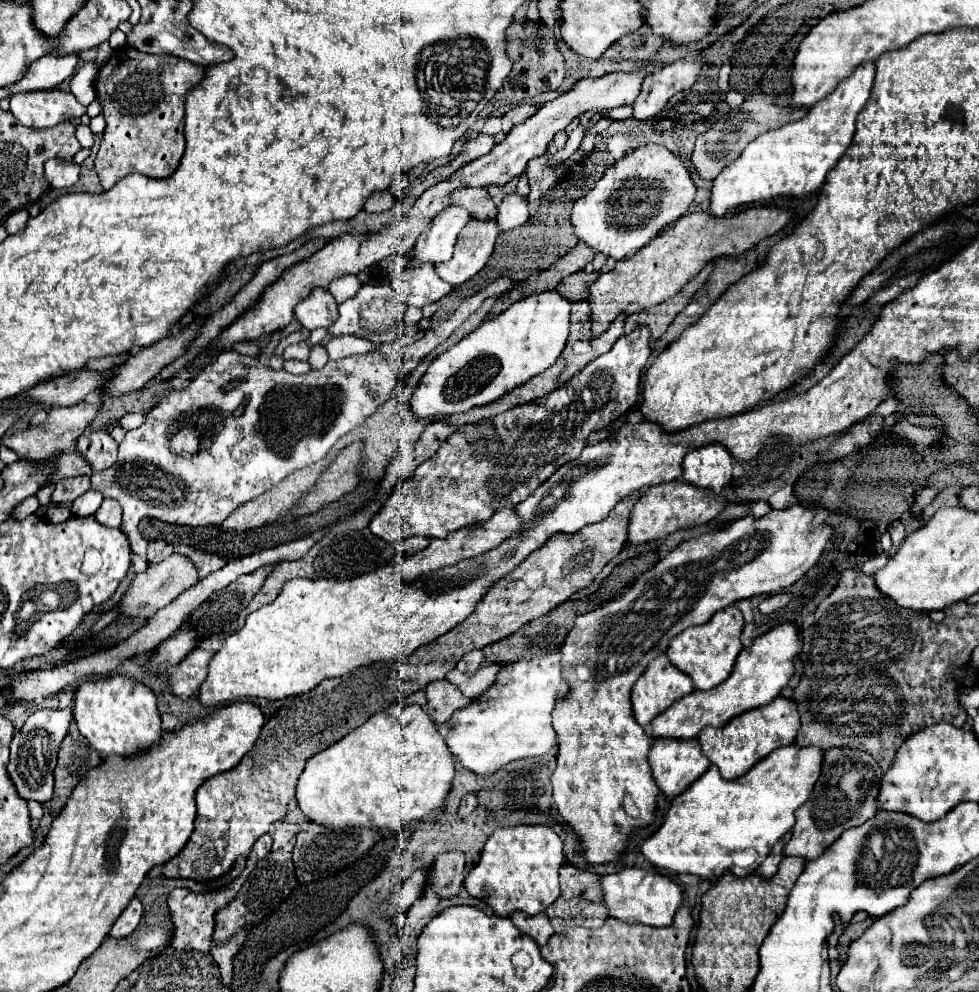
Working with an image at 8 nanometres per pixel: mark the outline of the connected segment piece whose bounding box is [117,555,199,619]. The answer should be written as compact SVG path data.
M169 555L165 561L147 567L147 571L137 573L131 581L129 589L119 601L119 615L123 617L151 617L161 607L165 607L169 601L173 601L177 595L181 595L189 585L195 585L199 581L197 569L191 565L191 561L183 555Z

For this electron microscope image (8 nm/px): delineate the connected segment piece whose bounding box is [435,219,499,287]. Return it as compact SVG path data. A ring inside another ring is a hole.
M471 219L457 237L453 257L445 263L435 265L437 275L451 287L457 287L477 275L485 267L497 235L499 231L495 221Z

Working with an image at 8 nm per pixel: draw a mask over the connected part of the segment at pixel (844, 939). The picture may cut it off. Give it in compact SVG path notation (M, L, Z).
M867 919L867 921L863 921L863 923L851 923L851 925L843 931L843 935L839 937L839 945L837 945L837 951L839 951L841 957L847 955L849 945L851 945L871 923L873 923L873 919Z

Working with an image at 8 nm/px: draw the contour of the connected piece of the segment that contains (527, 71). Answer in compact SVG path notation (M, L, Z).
M533 21L511 23L505 39L507 39L507 55L509 55L513 67L503 87L497 91L489 103L489 107L484 107L480 112L480 116L484 119L490 117L499 107L527 103L528 99L543 91L559 89L559 85L565 77L565 63L563 63L563 55L557 49L557 43L555 43L555 31L549 29L547 25L533 23Z

